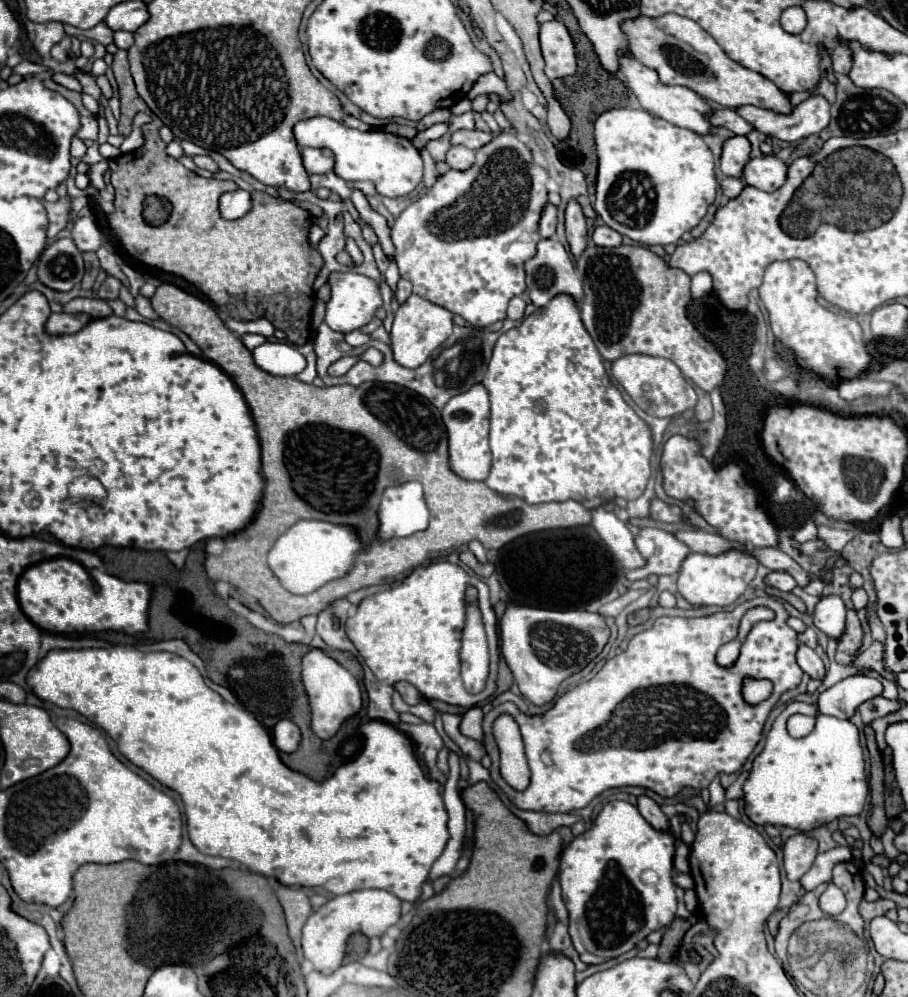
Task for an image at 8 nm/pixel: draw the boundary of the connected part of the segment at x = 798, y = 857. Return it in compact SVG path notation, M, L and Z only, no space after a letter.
M796 833L784 843L784 869L790 881L800 877L812 867L818 853L818 841L806 833Z

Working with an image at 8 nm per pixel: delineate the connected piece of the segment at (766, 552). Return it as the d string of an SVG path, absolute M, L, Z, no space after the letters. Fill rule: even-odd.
M776 547L752 549L750 555L752 555L760 565L764 565L764 567L768 567L768 569L772 569L772 571L786 571L786 573L790 573L790 575L796 579L798 587L806 587L806 585L812 581L810 575L808 575L792 557L788 557L786 553L782 553L782 551L776 549Z

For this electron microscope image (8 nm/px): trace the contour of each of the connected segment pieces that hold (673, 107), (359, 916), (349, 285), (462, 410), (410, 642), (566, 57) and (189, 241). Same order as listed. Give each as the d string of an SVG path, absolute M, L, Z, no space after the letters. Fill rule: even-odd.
M624 53L620 55L620 71L624 73L624 77L626 77L630 89L634 91L634 95L638 97L640 105L642 105L648 113L652 113L652 115L656 115L656 117L660 117L660 119L664 119L664 121L668 121L668 123L672 123L672 125L676 125L676 127L690 129L690 131L694 131L694 133L698 133L698 135L710 135L710 133L712 133L710 113L712 113L714 109L708 105L706 99L702 99L700 95L696 95L692 89L680 87L680 85L676 85L676 87L662 85L662 83L658 81L658 75L656 75L654 69L648 69L648 67L642 65L640 61L636 61L634 57L630 59L630 57L626 57Z
M358 889L346 895L332 897L326 905L322 905L316 913L312 913L304 925L302 931L304 957L314 965L316 971L330 975L342 965L348 937L352 933L364 933L366 937L384 935L392 925L398 923L400 905L402 901L384 889Z
M332 273L326 281L330 285L330 299L326 303L326 317L324 321L340 333L350 333L356 331L364 325L368 325L376 313L378 307L382 307L382 297L380 297L380 287L376 281L358 275L358 273Z
M474 385L462 395L452 397L442 409L442 421L448 429L448 445L450 445L450 467L462 479L484 481L490 473L492 453L488 445L490 431L490 401L484 385Z
M436 561L414 569L400 585L392 589L378 591L360 601L358 611L346 623L346 635L358 649L364 663L372 669L376 679L384 685L394 685L398 681L412 683L422 699L444 701L460 707L476 707L480 701L496 693L498 665L490 671L490 681L486 689L478 695L470 695L460 677L460 647L462 629L466 621L466 587L472 585L478 591L478 609L486 627L488 643L492 655L500 655L498 647L498 621L490 603L488 585L476 577L468 575L460 565L448 561Z
M556 19L542 23L540 47L546 61L548 79L568 77L576 71L576 49L564 23Z
M152 115L152 119L154 119L152 123L148 123L148 125L142 127L142 133L144 133L144 139L146 139L146 141L144 141L144 145L142 145L136 153L132 151L132 153L126 153L126 155L120 155L120 157L108 161L108 165L110 165L110 175L112 175L110 181L112 181L112 187L114 187L114 211L112 211L112 215L108 215L108 225L110 225L110 229L116 233L120 245L124 247L124 251L126 251L128 255L132 255L134 259L142 261L144 265L156 267L156 269L160 269L160 271L166 271L166 273L172 273L172 275L178 275L178 277L184 277L184 279L190 281L194 287L198 287L206 297L210 297L210 301L212 301L214 305L218 305L218 309L220 309L222 313L234 317L236 321L252 321L252 319L260 319L260 315L264 315L264 319L268 319L276 329L282 329L282 331L288 335L288 341L290 341L290 343L294 343L294 345L304 345L304 343L308 341L308 337L310 337L310 305L314 305L314 299L312 299L312 283L314 283L314 279L316 279L316 275L318 275L318 271L320 271L320 267L322 267L320 253L318 253L314 247L310 247L310 243L308 243L308 227L310 227L310 223L308 223L308 213L306 213L304 209L300 209L298 205L290 203L290 201L282 201L282 199L270 197L268 193L258 193L258 191L256 191L256 193L252 193L254 205L252 205L252 209L250 209L244 217L240 217L240 219L236 219L236 221L226 221L226 219L222 219L220 213L218 213L218 197L220 197L222 193L226 193L226 191L238 189L236 183L232 183L232 181L218 181L218 179L214 179L214 177L212 177L212 179L204 179L204 177L196 175L196 173L188 171L180 161L168 157L168 155L166 155L166 143L164 143L164 141L160 139L160 135L158 135L158 129L162 127L162 121L160 121L158 117L154 117L154 115ZM148 195L166 197L166 199L172 203L172 207L174 207L170 219L168 219L164 225L160 225L160 227L146 225L144 219L142 219L142 201L144 201Z

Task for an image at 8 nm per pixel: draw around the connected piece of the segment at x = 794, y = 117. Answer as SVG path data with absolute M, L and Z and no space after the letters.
M808 97L788 115L762 107L744 105L736 109L756 131L782 141L798 141L808 135L820 133L830 123L830 103L824 97Z

